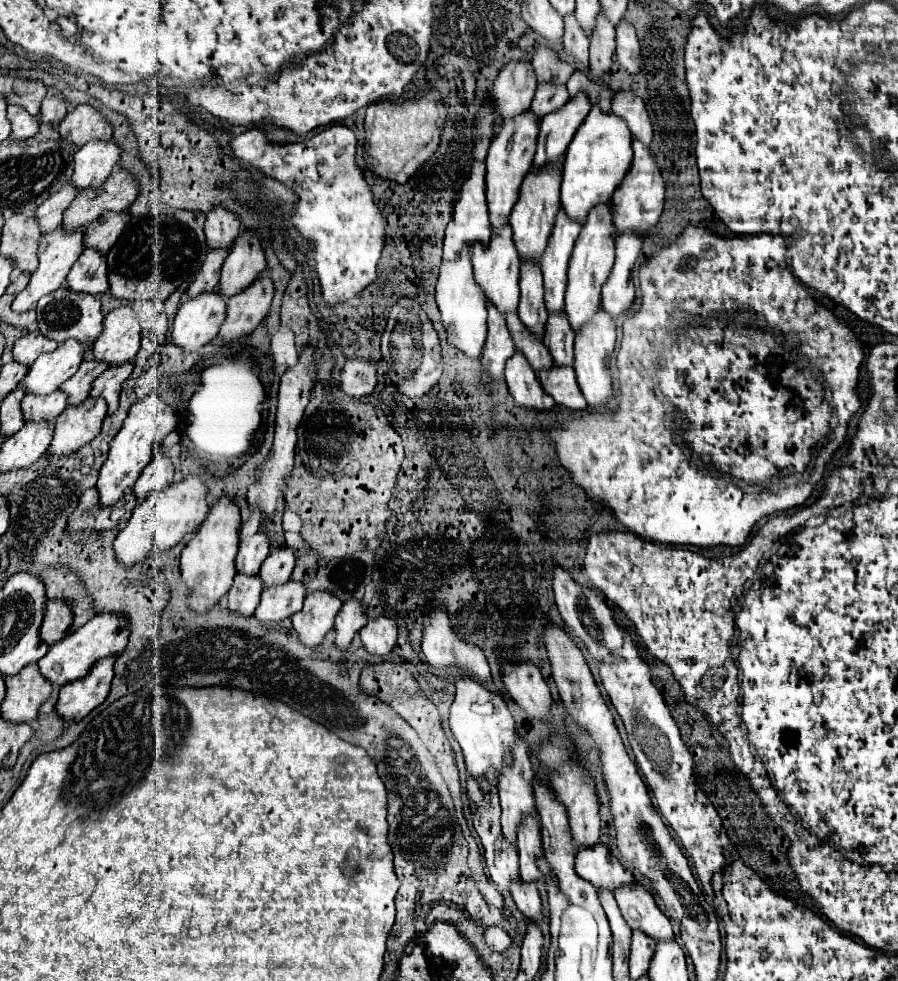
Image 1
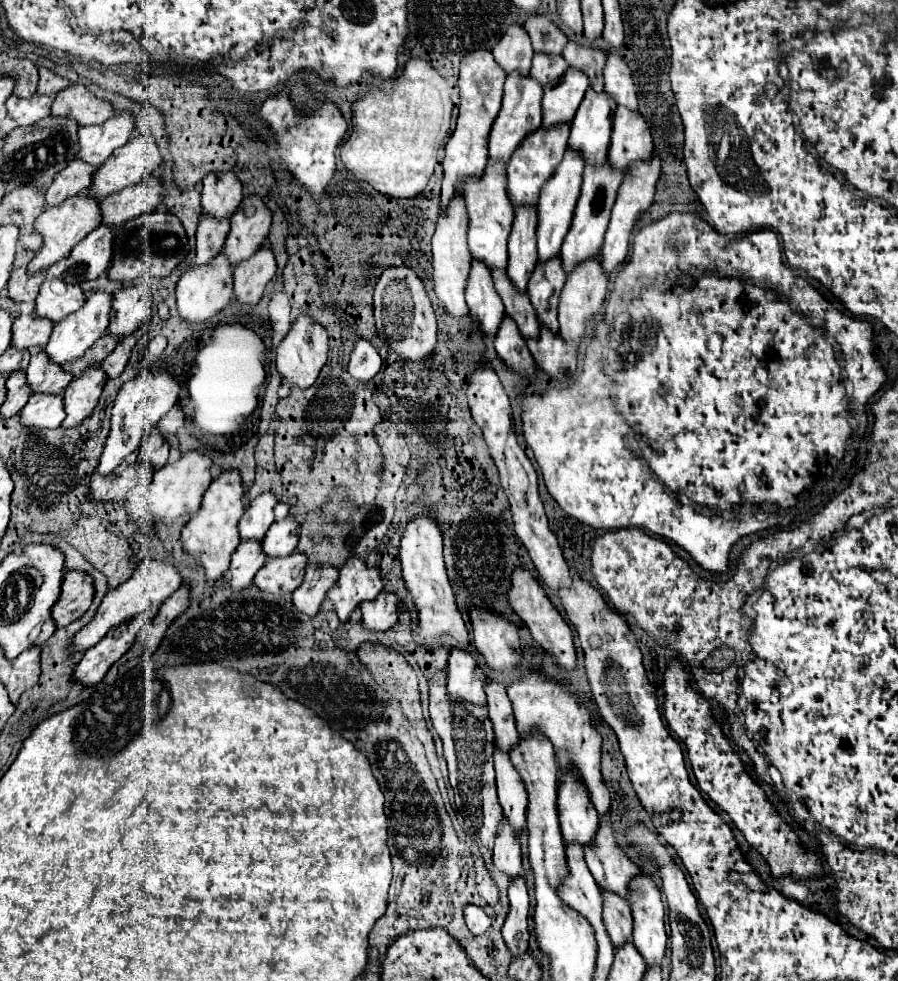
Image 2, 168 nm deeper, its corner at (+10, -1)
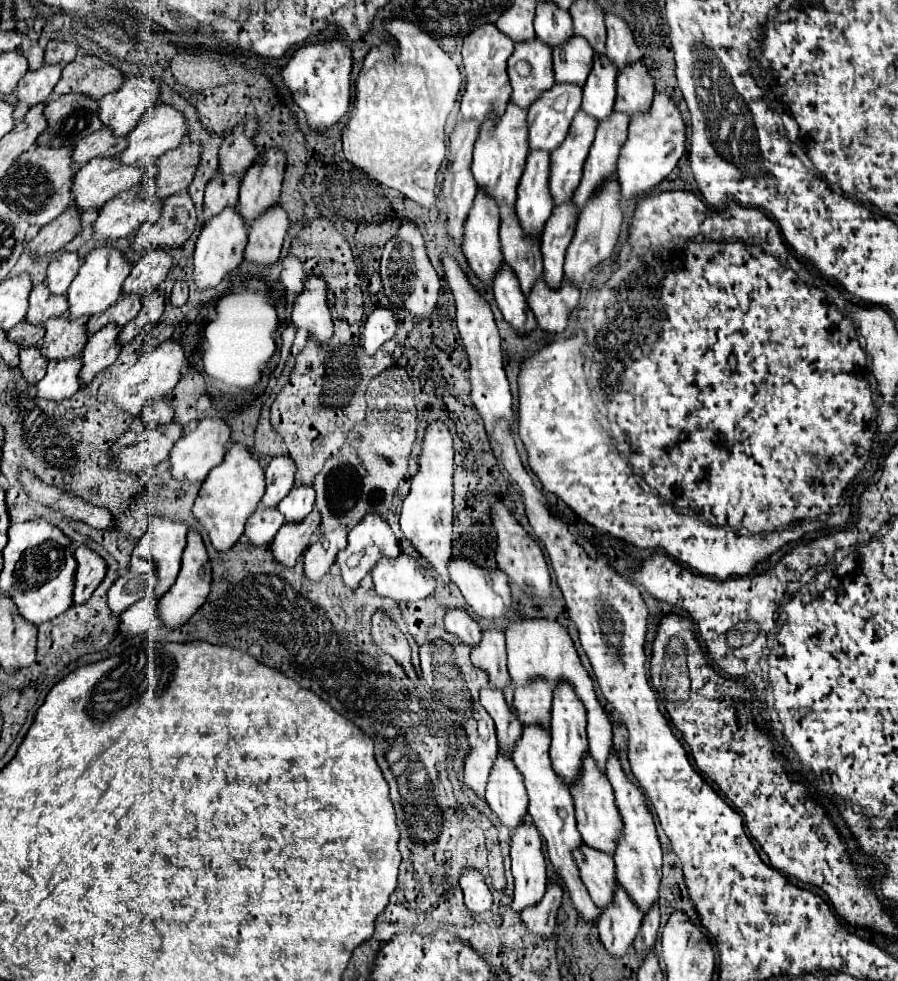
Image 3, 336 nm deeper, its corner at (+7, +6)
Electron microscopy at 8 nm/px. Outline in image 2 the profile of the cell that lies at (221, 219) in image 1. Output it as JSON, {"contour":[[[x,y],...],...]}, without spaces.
{"contour":[[[210,173],[202,181],[202,213],[212,219],[228,219],[242,203],[244,189],[234,173]]]}

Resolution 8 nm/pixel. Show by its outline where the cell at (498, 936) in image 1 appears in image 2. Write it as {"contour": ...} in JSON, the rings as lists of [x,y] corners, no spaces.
{"contour":[[[468,905],[464,911],[464,917],[466,917],[466,925],[472,935],[484,935],[488,927],[492,925],[492,919],[476,905]]]}

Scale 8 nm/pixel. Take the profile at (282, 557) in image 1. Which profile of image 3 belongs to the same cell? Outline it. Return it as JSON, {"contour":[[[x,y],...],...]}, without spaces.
{"contour":[[[293,486],[287,498],[279,502],[279,510],[285,514],[287,522],[299,522],[313,510],[313,502],[315,502],[313,486]]]}

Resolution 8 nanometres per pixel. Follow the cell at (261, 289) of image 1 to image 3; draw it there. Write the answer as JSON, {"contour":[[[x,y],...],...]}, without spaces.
{"contour":[[[273,206],[267,210],[267,214],[263,214],[263,218],[255,218],[255,222],[249,226],[249,244],[245,248],[245,258],[251,258],[263,266],[277,262],[287,228],[289,218],[281,206]]]}

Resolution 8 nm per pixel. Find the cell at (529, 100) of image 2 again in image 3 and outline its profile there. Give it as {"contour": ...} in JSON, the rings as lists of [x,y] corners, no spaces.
{"contour":[[[531,38],[531,42],[517,42],[509,58],[509,78],[513,86],[511,102],[521,108],[529,108],[541,92],[555,84],[551,48],[543,46],[539,38]]]}

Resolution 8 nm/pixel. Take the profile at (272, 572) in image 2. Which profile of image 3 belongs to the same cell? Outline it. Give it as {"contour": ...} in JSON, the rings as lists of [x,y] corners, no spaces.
{"contour":[[[315,508],[311,510],[311,514],[307,514],[307,518],[303,518],[303,522],[283,524],[279,528],[279,534],[275,536],[275,542],[271,544],[275,558],[281,564],[293,568],[301,552],[311,544],[311,536],[317,528],[319,528],[319,510]]]}

